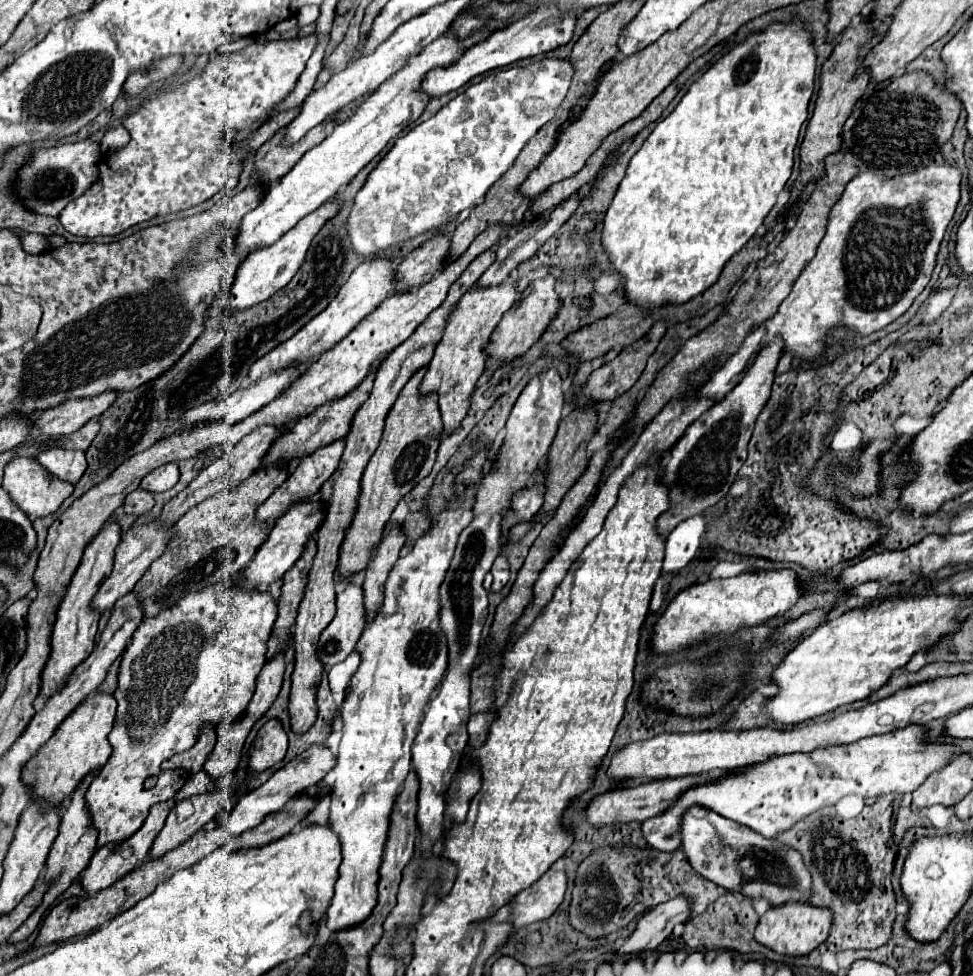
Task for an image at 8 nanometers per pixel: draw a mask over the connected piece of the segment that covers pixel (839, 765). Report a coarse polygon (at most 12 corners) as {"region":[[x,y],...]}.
{"region":[[913,724],[777,756],[643,822],[679,850],[697,804],[765,838],[849,794],[913,792],[957,756]]}

